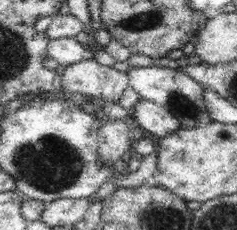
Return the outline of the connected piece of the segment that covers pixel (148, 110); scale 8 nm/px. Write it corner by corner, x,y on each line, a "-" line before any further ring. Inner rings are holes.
139,99
134,105
132,121
141,127
146,135
158,135
160,139
178,133
183,128
183,123
172,116
172,113
157,103

